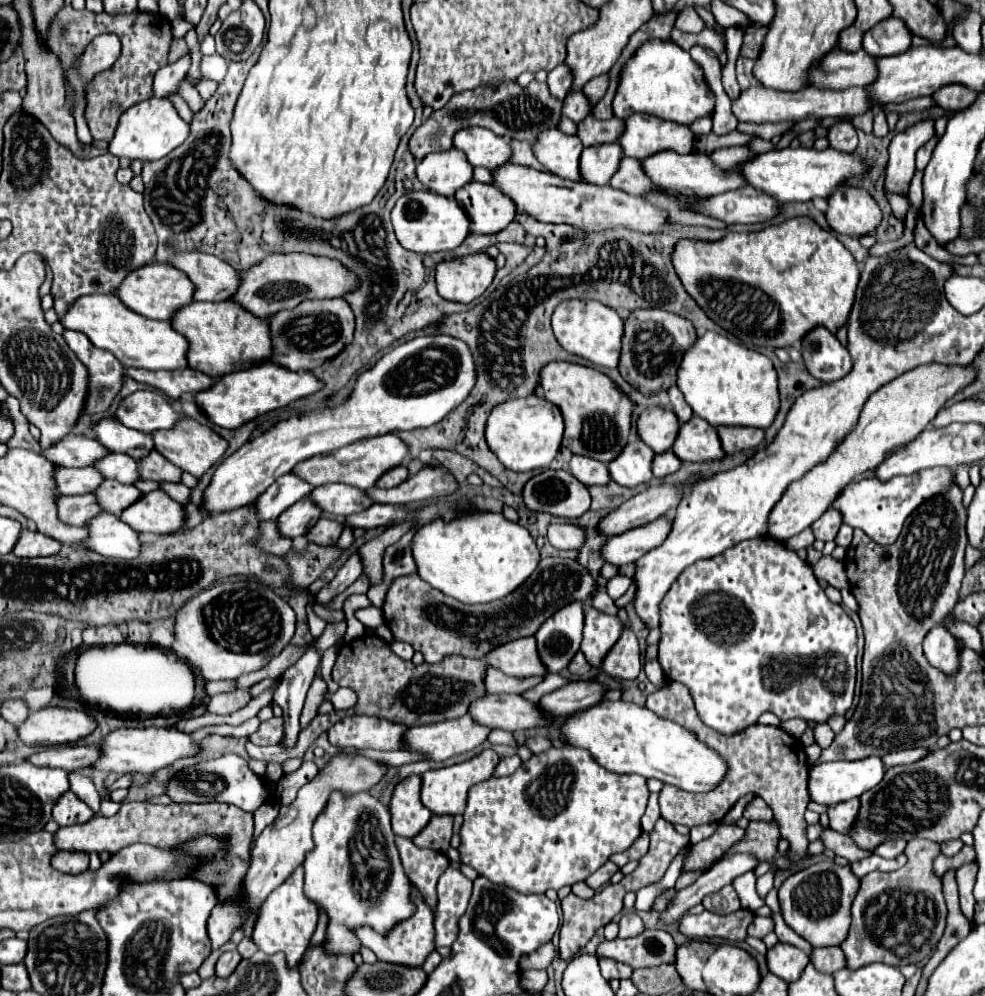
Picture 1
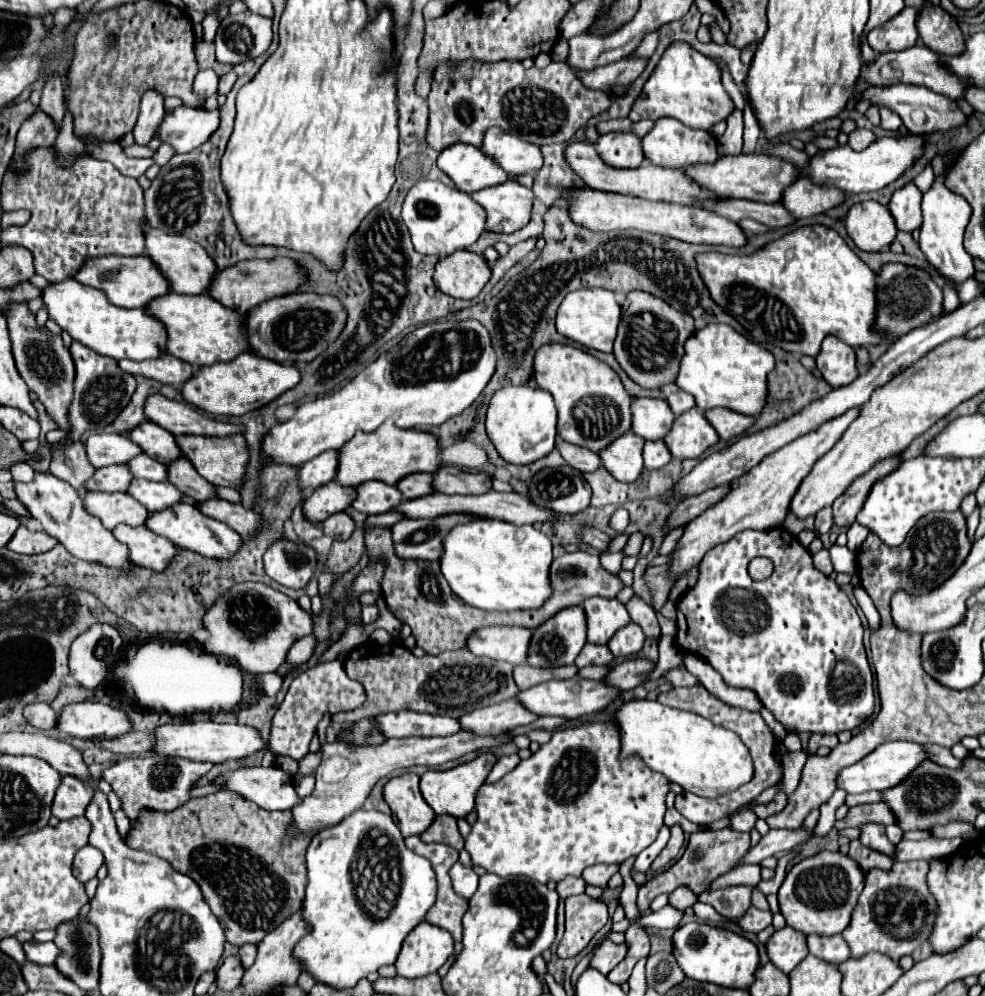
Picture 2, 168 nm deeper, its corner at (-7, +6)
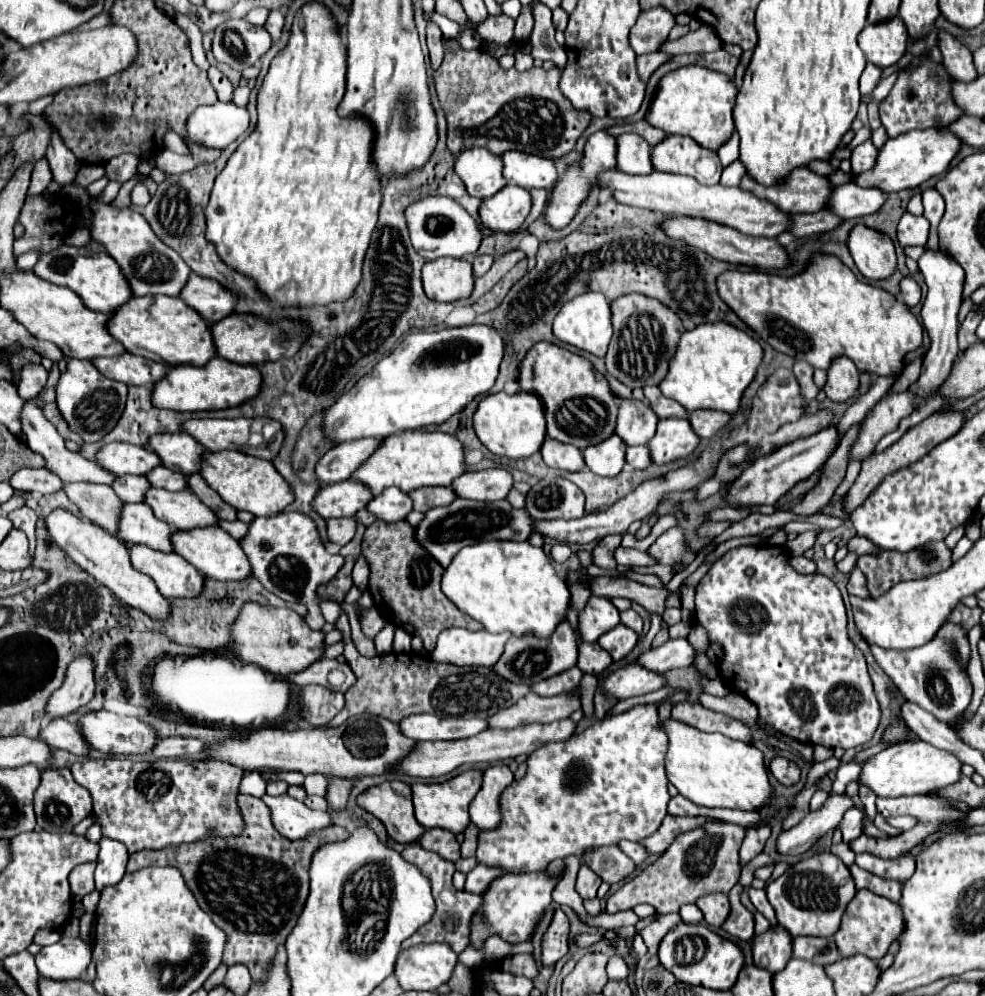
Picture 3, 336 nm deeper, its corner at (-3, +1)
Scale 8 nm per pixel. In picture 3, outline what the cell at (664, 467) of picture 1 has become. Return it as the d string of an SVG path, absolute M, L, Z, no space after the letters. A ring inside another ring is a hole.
M629 447L627 449L627 463L633 469L647 469L653 463L653 459L651 459L651 453L647 447Z

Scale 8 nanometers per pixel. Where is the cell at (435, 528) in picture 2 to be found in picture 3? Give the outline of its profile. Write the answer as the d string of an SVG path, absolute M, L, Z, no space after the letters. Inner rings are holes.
M455 499L447 507L429 509L423 517L423 521L413 527L415 541L431 553L431 557L447 567L451 563L451 557L463 549L465 545L473 545L475 541L487 541L487 539L507 539L507 541L527 541L531 533L531 519L525 509L513 509L507 501L469 501L469 499Z

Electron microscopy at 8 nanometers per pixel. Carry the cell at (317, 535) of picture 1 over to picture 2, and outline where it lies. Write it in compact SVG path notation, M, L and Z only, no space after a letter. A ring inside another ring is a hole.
M345 512L333 514L331 518L327 518L323 522L325 536L331 536L333 540L347 540L353 534L353 528L355 528L355 524L353 524L351 516Z

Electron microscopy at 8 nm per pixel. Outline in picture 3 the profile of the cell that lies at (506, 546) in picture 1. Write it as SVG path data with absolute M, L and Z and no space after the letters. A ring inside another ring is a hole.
M479 541L463 547L443 573L441 581L443 593L469 617L479 621L491 633L511 631L513 635L535 633L539 637L549 637L555 627L565 619L565 611L571 601L569 587L551 567L549 557L541 547L533 547L527 541Z

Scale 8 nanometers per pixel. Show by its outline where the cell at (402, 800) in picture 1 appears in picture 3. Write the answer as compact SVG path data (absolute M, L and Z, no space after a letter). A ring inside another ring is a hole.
M385 781L371 787L359 795L357 803L379 817L385 823L389 837L397 843L413 843L425 833L425 827L413 813L411 787L403 781Z

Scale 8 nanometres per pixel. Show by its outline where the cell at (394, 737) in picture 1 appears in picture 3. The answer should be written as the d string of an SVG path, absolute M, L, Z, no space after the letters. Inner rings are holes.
M411 715L399 721L401 733L409 739L429 739L429 741L453 741L471 737L487 729L485 719L459 719L459 717L435 717L435 715Z

